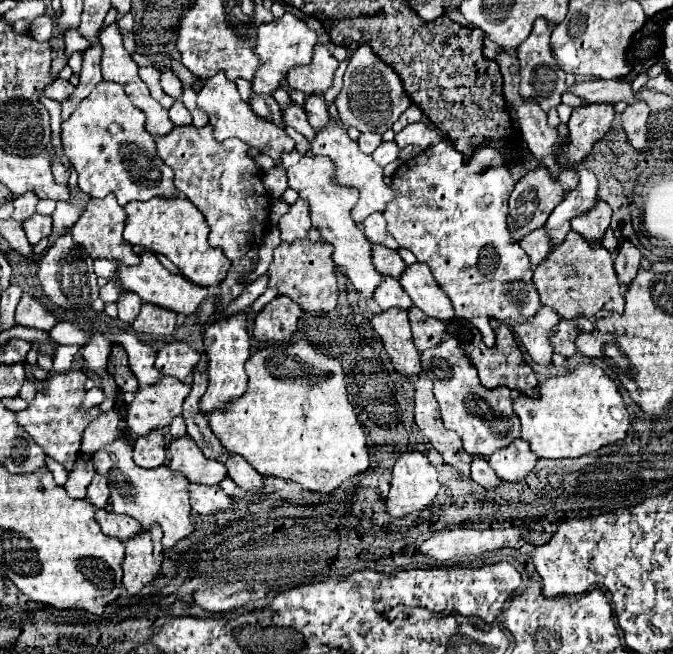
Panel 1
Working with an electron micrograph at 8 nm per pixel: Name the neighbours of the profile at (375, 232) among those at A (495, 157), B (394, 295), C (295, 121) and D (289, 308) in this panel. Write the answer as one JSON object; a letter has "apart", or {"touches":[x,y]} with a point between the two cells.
{"A":{"touches":[389,231]},"B":"apart","C":"apart","D":"apart"}

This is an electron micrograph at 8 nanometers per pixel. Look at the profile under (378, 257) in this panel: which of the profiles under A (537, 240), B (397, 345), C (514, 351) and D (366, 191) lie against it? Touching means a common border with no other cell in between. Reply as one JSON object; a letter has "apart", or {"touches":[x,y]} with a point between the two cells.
{"A":"apart","B":"apart","C":"apart","D":"apart"}

